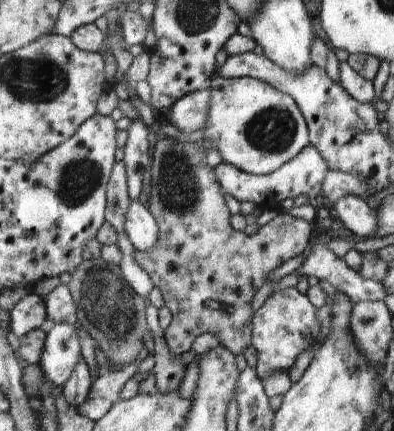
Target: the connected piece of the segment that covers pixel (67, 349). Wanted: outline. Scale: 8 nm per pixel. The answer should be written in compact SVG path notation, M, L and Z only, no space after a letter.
M57 322L46 333L41 367L45 379L63 388L73 374L77 363L82 361L81 343L76 329L69 323Z

